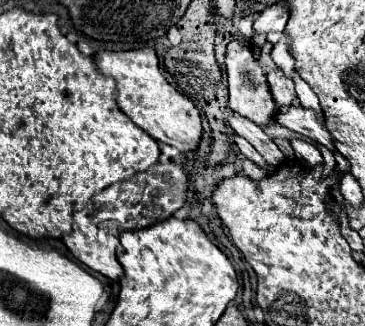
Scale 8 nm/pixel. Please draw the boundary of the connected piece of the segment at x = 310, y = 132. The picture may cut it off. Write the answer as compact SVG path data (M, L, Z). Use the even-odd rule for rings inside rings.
M290 106L286 112L280 110L280 114L276 116L276 122L286 126L292 132L298 132L298 134L302 134L302 136L326 146L332 152L336 150L332 134L328 132L328 128L324 124L324 116L314 112L314 110L306 110L302 106L298 106L298 108Z

